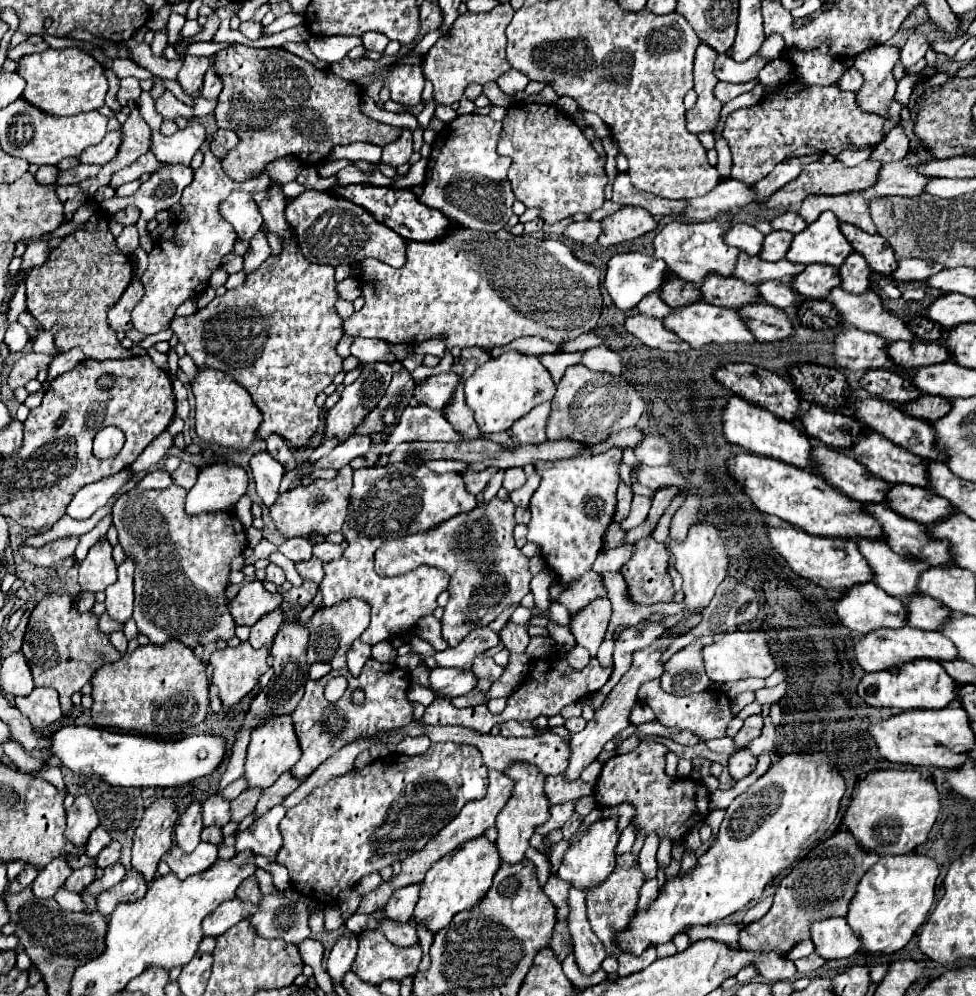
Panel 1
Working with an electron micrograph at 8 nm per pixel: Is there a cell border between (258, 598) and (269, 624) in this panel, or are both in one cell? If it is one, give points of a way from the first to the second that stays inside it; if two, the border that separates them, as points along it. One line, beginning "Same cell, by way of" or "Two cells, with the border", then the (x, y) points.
Two cells, with the border (250, 627), (253, 627), (253, 624), (257, 622), (257, 620), (261, 618), (262, 615), (267, 614), (267, 612), (270, 612), (275, 608), (282, 607)

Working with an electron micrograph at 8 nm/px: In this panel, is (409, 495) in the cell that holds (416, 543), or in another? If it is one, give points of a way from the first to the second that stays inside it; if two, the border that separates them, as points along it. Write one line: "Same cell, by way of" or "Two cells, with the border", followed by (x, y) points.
Two cells, with the border (377, 549), (389, 540), (402, 538), (409, 534), (418, 533), (418, 531), (429, 530), (429, 528), (441, 525), (441, 522), (453, 517)

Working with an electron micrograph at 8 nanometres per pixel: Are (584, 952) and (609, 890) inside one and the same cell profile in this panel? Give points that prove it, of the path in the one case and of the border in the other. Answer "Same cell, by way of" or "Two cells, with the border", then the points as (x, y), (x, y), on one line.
Two cells, with the border (584, 891), (587, 920), (589, 920), (589, 924), (597, 938), (603, 943), (605, 950), (608, 951), (608, 955)

